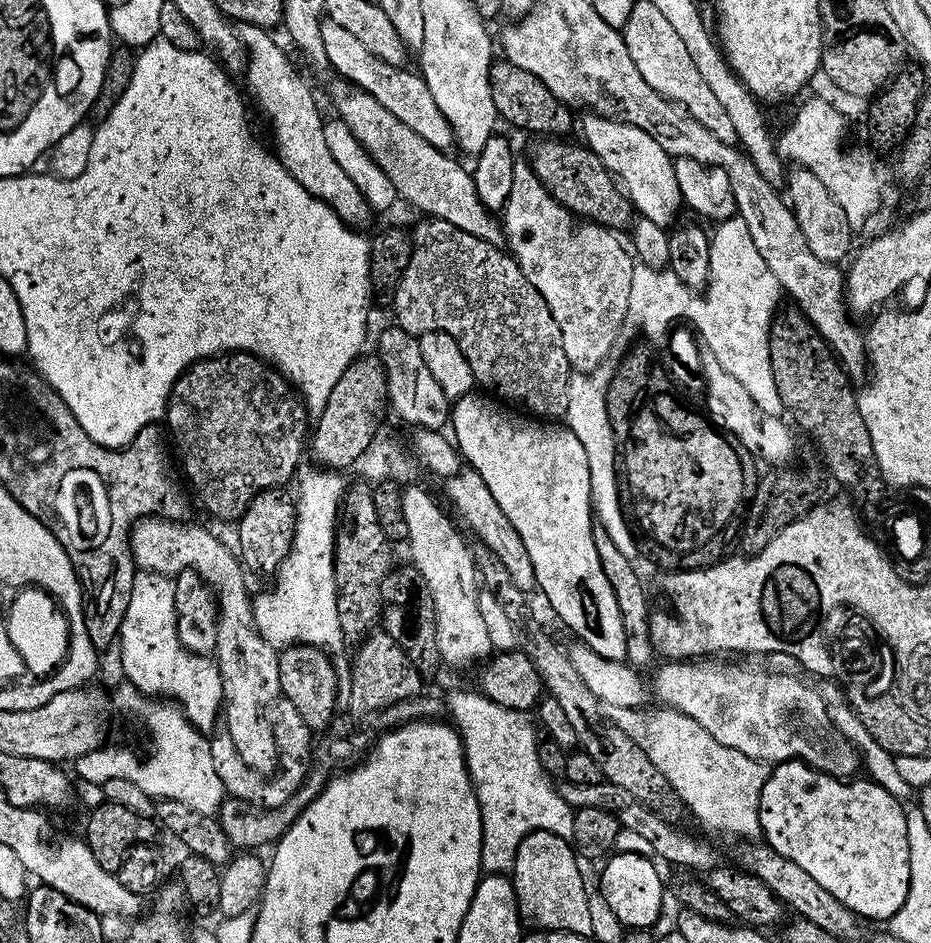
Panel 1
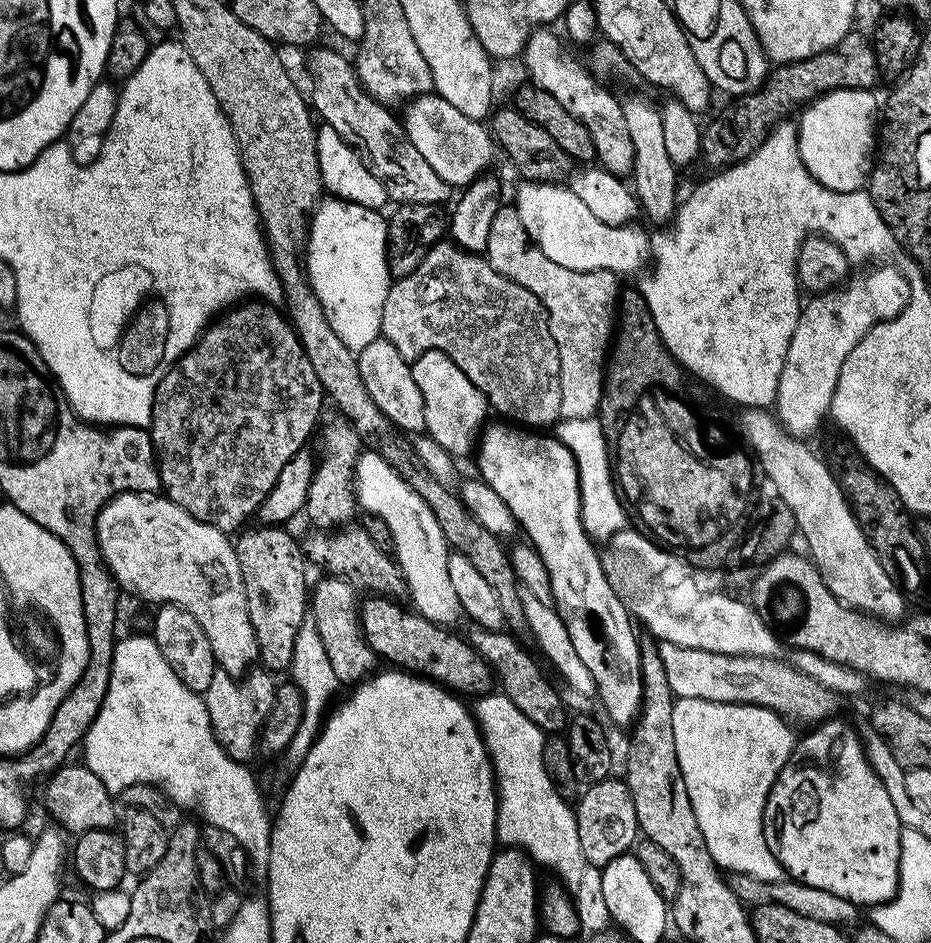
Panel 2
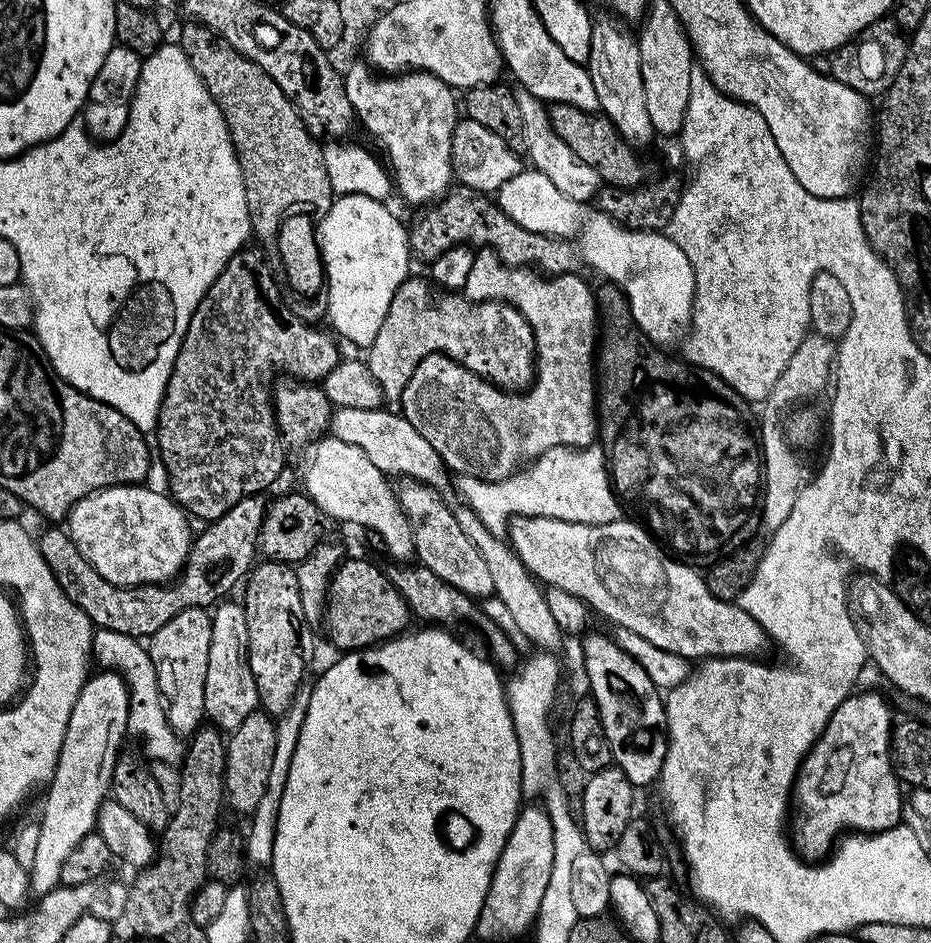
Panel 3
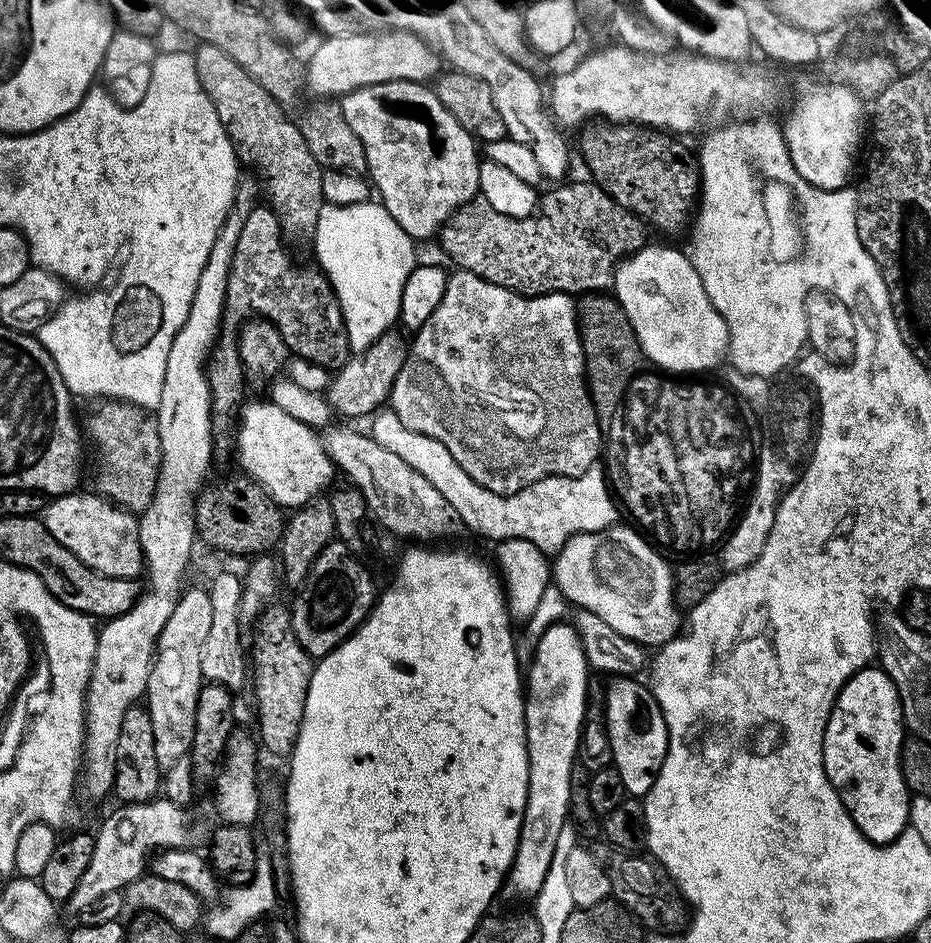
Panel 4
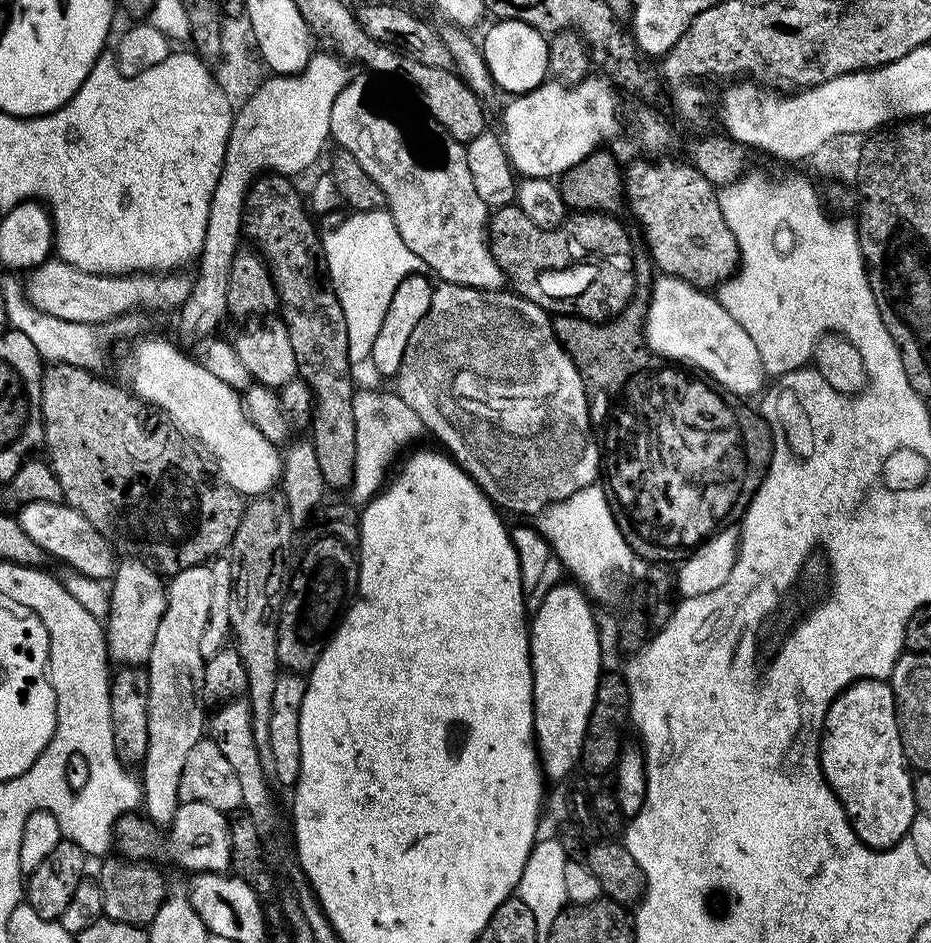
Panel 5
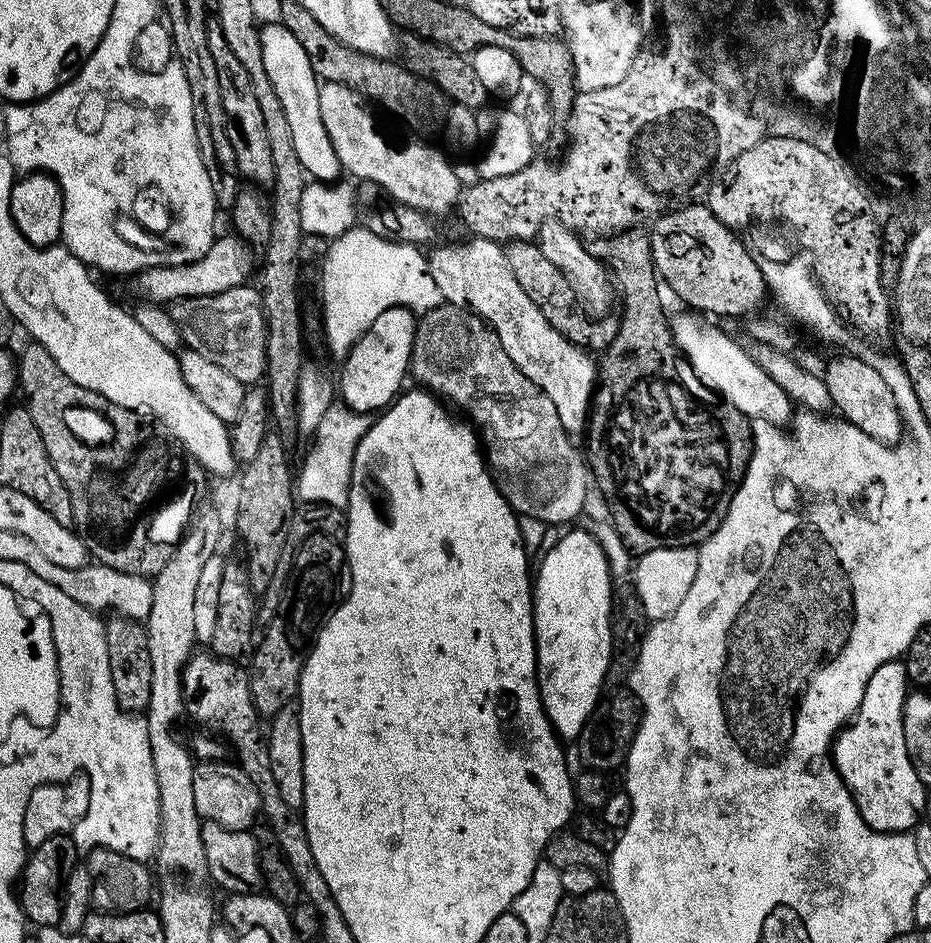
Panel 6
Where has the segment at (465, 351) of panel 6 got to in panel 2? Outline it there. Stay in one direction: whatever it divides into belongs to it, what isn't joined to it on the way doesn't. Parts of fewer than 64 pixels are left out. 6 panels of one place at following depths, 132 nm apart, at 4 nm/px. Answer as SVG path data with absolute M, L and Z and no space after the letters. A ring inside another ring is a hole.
M501 206L494 214L494 226L488 239L486 259L498 274L526 286L548 311L550 334L558 346L558 362L562 378L563 419L595 417L600 407L606 361L614 340L614 321L618 316L618 297L622 287L617 273L606 270L579 272L566 270L558 262L550 262L542 250L531 243L518 218L515 207ZM427 352L411 361L414 383L422 392L422 402L426 406L424 432L431 436L449 456L459 458L473 451L478 444L478 433L485 427L484 419L490 416L488 399L458 370L458 366L446 354Z

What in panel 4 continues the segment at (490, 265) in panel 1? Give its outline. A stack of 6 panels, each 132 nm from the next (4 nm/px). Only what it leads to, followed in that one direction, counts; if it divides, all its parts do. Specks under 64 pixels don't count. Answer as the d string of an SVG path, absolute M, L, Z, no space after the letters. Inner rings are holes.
M399 331L385 332L366 351L353 355L347 360L331 377L326 389L326 399L337 417L365 416L368 418L389 403L394 378L398 378L398 370L402 370L402 362L406 355L406 340L403 338L405 339Z

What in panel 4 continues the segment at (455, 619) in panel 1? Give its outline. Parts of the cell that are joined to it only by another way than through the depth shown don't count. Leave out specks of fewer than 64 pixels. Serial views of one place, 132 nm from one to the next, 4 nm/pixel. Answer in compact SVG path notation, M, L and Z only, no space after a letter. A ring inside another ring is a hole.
M260 400L247 404L239 409L240 429L236 432L236 452L240 455L241 466L249 472L245 473L259 484L281 509L295 510L315 501L319 497L316 495L331 482L332 475L337 475L338 472L331 457L324 452L323 439L308 425L298 422L298 418L290 418L290 414L286 414L286 410L282 410L276 404L263 404Z

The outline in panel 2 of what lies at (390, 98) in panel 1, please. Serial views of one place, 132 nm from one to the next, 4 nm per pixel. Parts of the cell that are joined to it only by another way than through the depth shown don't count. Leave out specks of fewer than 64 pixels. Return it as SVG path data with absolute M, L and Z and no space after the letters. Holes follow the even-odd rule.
M435 94L415 97L405 108L408 109L402 113L404 132L442 182L463 190L487 169L484 167L492 160L494 141L491 131L481 121L466 118L462 110L450 106L446 98Z

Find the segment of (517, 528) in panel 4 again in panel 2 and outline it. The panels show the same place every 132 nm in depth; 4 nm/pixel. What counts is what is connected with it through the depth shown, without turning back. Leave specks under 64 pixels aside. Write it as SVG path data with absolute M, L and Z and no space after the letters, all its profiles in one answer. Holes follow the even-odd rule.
M597 417L561 419L554 428L554 436L566 446L576 463L580 488L580 520L593 541L606 542L628 524L627 512L616 491L608 458L608 447Z

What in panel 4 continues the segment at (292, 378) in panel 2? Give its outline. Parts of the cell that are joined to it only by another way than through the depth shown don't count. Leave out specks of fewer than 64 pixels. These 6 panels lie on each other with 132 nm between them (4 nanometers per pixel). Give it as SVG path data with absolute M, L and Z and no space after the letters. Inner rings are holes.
M253 206L246 214L230 276L226 278L226 302L219 337L208 354L206 371L212 395L212 410L217 417L228 416L241 407L246 373L240 361L238 329L245 322L259 318L269 320L282 334L293 357L309 360L329 370L339 370L350 359L344 315L335 290L327 276L312 264L299 264L284 245L285 233L280 220L267 206Z

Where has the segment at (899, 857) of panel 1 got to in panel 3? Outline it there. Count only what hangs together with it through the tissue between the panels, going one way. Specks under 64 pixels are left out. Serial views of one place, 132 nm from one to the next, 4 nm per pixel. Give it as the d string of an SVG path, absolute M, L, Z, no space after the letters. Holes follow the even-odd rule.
M860 692L857 696L856 693L849 694L840 703L838 710L834 710L826 730L804 756L790 793L790 800L794 805L790 816L790 843L803 859L816 862L827 857L833 851L834 841L845 830L871 834L883 832L886 828L895 828L901 823L902 784L896 779L896 772L892 769L893 727L892 712L888 709L887 702L876 692Z

